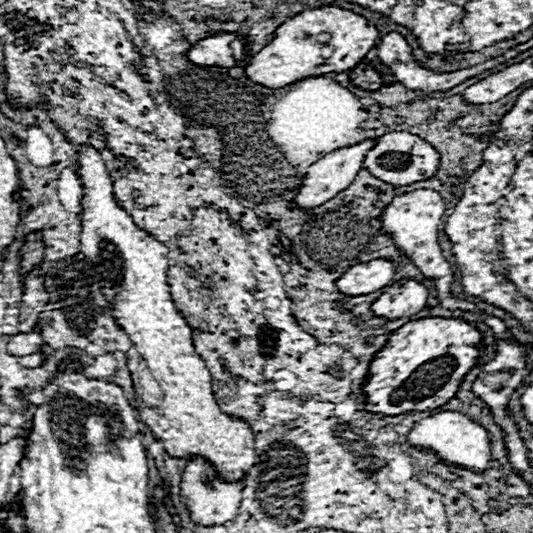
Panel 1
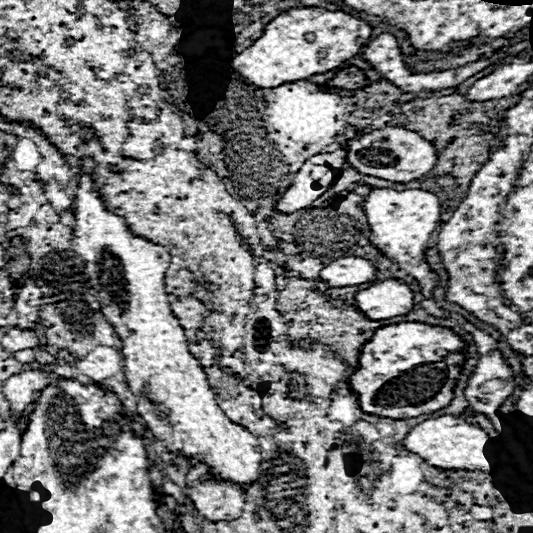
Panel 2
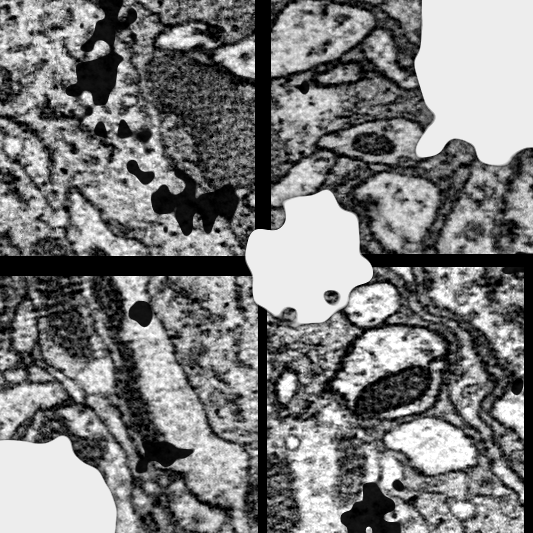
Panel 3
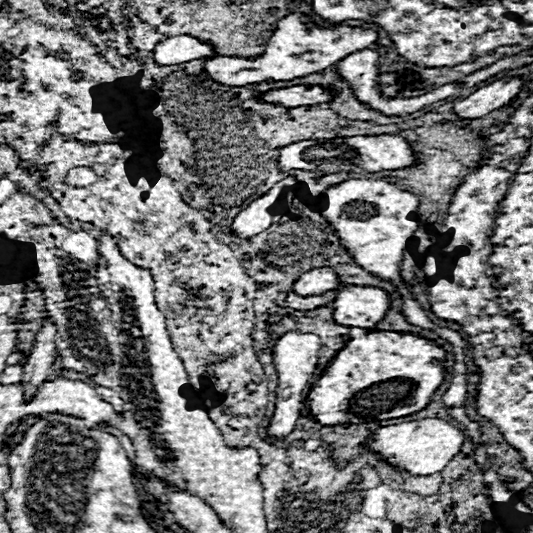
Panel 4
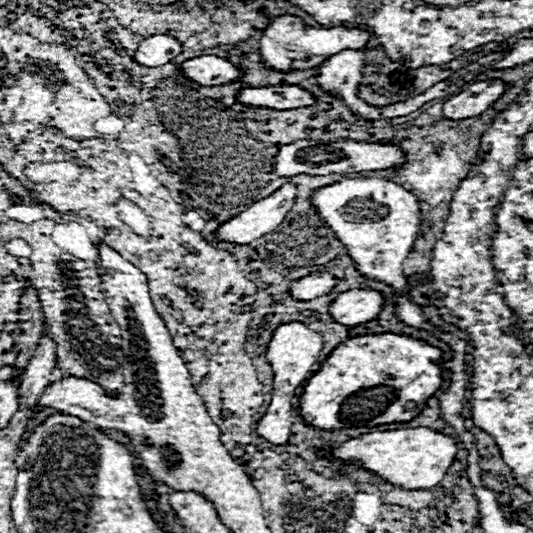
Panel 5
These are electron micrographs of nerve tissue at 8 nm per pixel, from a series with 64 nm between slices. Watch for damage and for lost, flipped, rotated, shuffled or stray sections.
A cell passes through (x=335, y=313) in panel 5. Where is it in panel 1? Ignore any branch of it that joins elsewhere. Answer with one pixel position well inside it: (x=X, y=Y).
(x=405, y=298)

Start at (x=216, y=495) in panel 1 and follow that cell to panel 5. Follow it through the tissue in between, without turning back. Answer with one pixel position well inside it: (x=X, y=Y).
(x=197, y=515)

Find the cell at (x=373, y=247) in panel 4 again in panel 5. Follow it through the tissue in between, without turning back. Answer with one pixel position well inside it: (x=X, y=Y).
(x=378, y=245)

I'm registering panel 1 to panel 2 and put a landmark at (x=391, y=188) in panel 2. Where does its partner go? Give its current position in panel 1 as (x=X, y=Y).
(x=395, y=189)

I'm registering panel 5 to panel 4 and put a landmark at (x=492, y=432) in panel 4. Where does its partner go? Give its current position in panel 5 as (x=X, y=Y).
(x=495, y=445)

